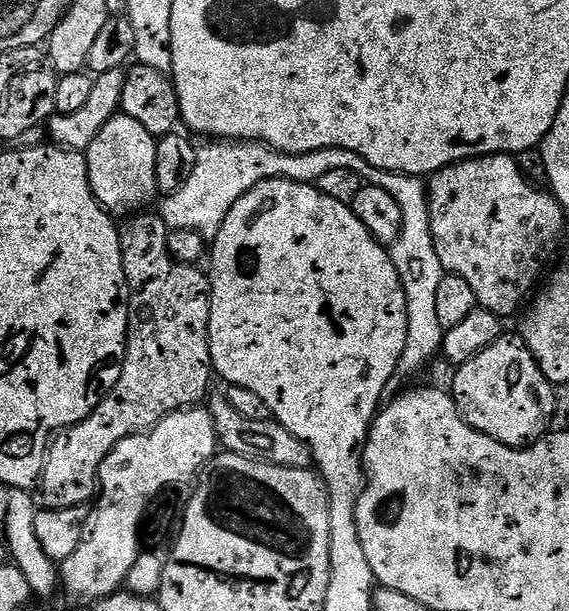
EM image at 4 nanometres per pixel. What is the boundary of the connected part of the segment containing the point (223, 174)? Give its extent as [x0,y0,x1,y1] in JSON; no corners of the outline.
[157,141,444,375]

